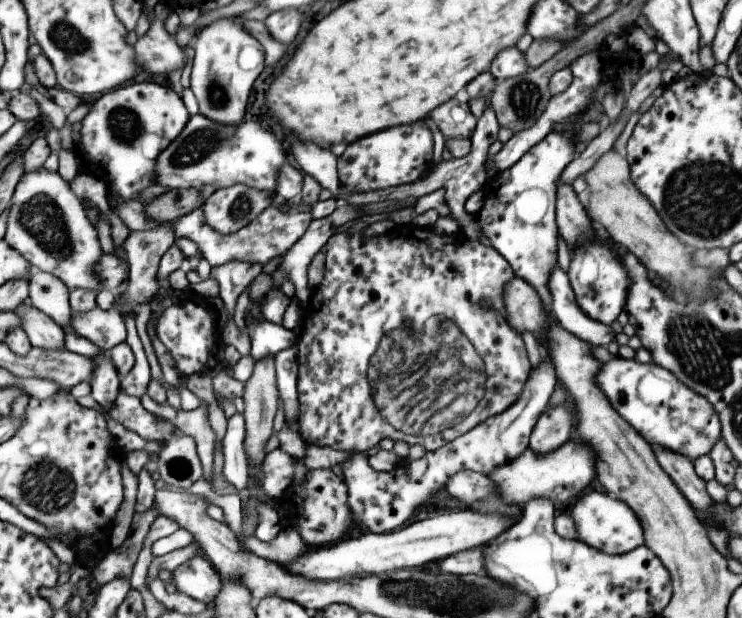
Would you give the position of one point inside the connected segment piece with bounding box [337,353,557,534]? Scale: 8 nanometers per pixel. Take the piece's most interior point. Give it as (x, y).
(382, 502)

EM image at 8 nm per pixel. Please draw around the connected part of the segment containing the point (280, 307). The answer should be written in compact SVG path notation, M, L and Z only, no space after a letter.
M258 274L246 287L249 304L259 306L259 314L263 318L275 326L281 326L281 319L290 298L284 296L273 284L271 275Z

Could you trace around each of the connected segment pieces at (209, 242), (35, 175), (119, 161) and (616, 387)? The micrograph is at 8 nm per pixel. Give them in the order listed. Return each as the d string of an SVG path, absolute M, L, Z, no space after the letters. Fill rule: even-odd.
M273 203L265 208L253 222L249 222L245 228L241 228L233 234L222 235L211 230L205 224L203 212L199 207L177 218L173 222L171 230L173 230L175 238L188 238L195 242L201 252L201 257L213 268L223 266L229 261L243 261L262 266L275 257L283 256L301 238L301 234L305 232L311 220L311 212L290 210L283 214L281 210L277 210L276 204Z
M38 170L23 173L14 186L5 216L4 241L25 258L34 271L57 276L68 290L101 290L95 266L102 251L97 242L95 227L85 216L82 202L57 171Z
M135 82L134 84L127 84L127 86L118 87L117 90L111 90L111 92L107 92L103 94L98 100L91 105L91 110L87 112L87 115L80 121L81 128L79 128L79 142L77 142L77 146L79 146L78 153L80 150L85 152L87 159L89 162L97 163L99 166L102 166L104 170L104 175L101 179L105 183L105 190L109 194L109 196L115 196L117 200L123 200L123 202L129 202L129 200L139 200L139 194L141 194L141 190L143 188L147 188L147 186L153 184L153 176L155 176L155 160L157 155L160 154L162 150L165 150L169 143L172 140L177 138L177 135L183 128L185 128L185 124L189 120L187 109L181 100L181 97L178 96L171 87L161 86L157 83L153 82Z
M613 356L601 364L593 380L615 412L650 445L661 446L692 461L707 455L721 436L720 420L711 404L677 382L671 372L651 362L642 364Z

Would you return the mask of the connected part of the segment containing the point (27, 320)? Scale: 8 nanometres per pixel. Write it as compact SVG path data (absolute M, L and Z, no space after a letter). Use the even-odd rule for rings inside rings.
M28 300L21 302L13 312L21 318L21 328L31 347L43 350L61 350L64 332L47 314L31 305Z

